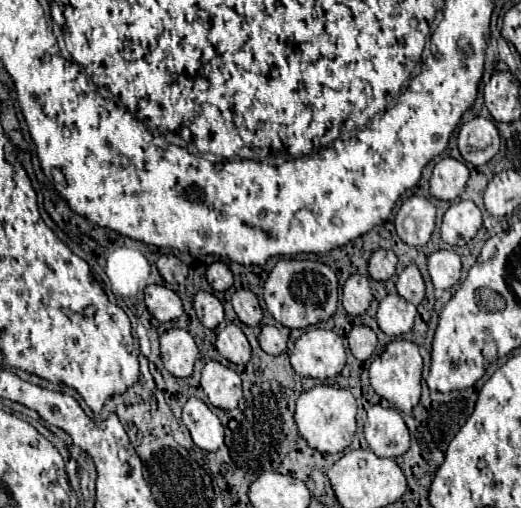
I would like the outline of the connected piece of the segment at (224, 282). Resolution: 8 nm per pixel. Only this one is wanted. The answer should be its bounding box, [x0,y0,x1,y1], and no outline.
[206,261,232,291]

